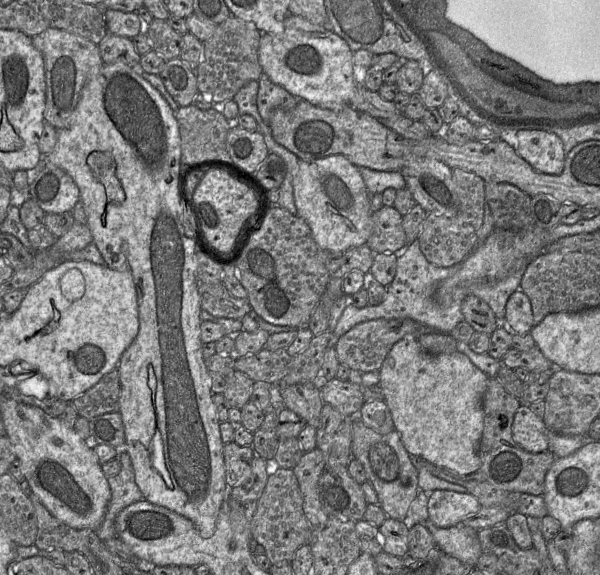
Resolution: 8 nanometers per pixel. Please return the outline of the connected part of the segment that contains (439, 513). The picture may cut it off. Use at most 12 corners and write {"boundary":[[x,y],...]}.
{"boundary":[[469,493],[428,494],[430,523],[449,528],[478,512]]}

